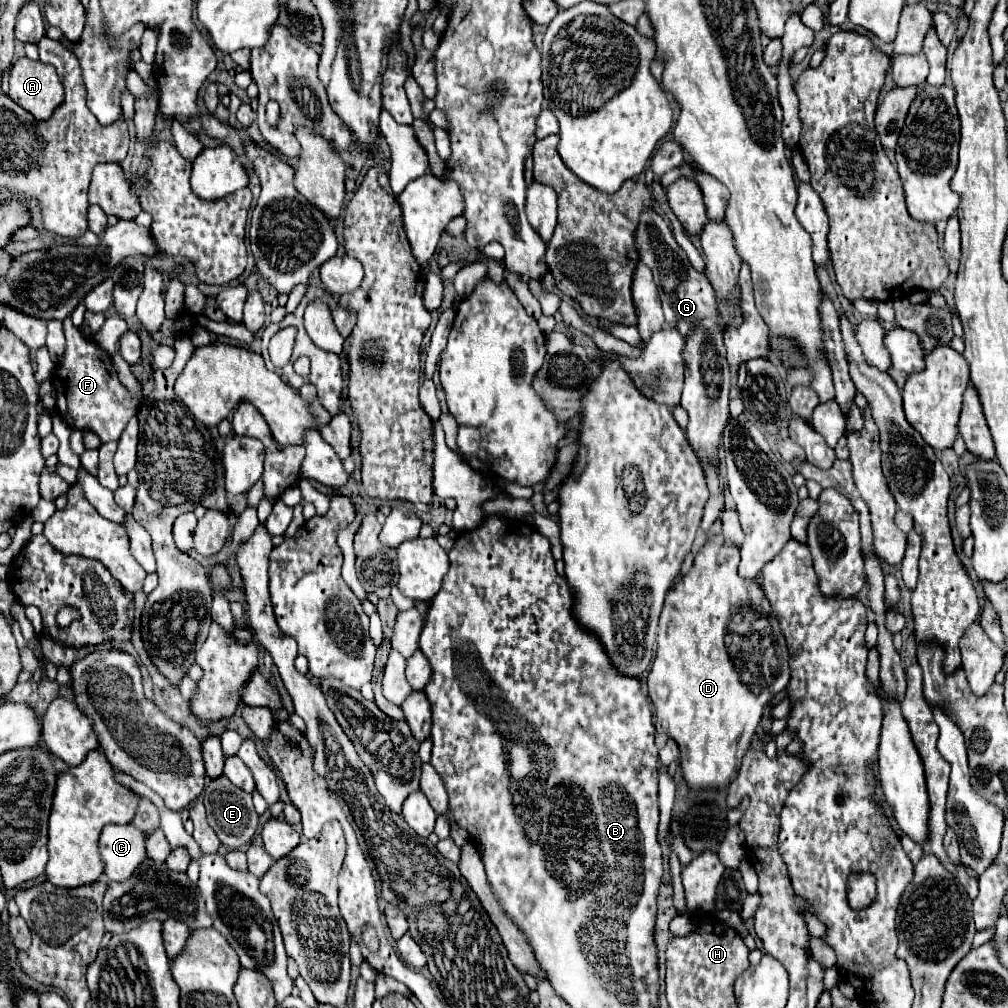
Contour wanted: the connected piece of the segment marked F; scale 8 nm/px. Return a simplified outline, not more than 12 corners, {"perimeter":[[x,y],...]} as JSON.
{"perimeter":[[64,318],[56,410],[66,424],[118,441],[138,400],[112,358]]}

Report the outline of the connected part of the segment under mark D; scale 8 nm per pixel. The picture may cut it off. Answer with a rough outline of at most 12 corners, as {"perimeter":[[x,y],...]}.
{"perimeter":[[738,548],[666,596],[648,674],[684,782],[728,788],[788,648]]}

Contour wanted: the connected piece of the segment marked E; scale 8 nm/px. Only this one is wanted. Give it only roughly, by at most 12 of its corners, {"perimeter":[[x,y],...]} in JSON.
{"perimeter":[[226,776],[202,800],[224,846],[242,848],[258,828],[252,794]]}

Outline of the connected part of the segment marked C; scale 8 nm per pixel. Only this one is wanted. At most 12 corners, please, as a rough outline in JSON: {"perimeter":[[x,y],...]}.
{"perimeter":[[108,824],[98,840],[108,880],[126,880],[146,858],[144,834]]}

